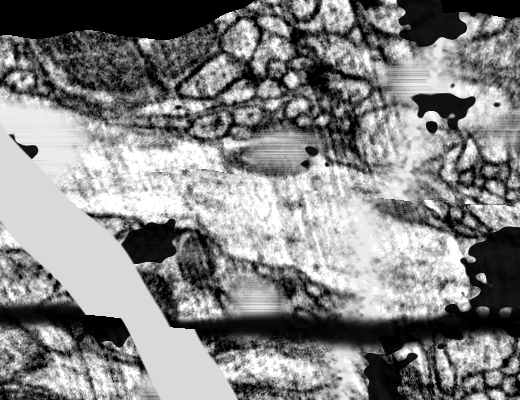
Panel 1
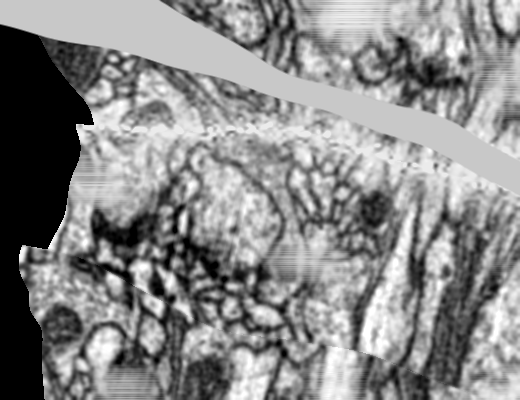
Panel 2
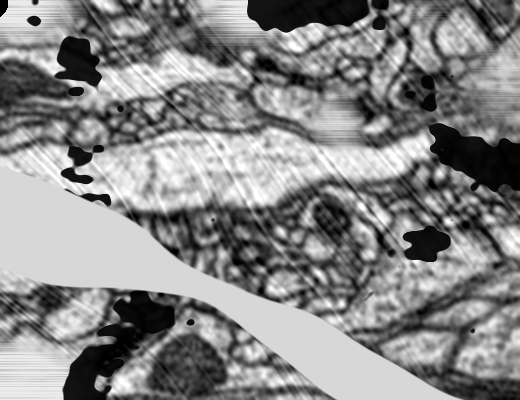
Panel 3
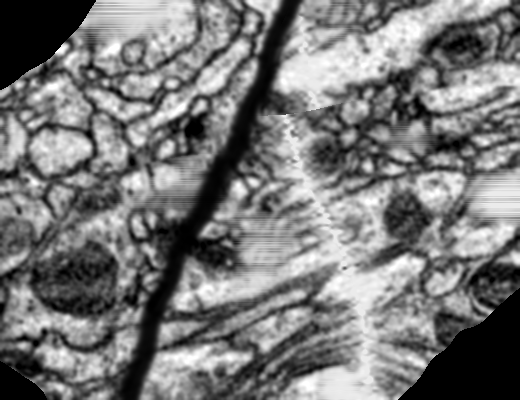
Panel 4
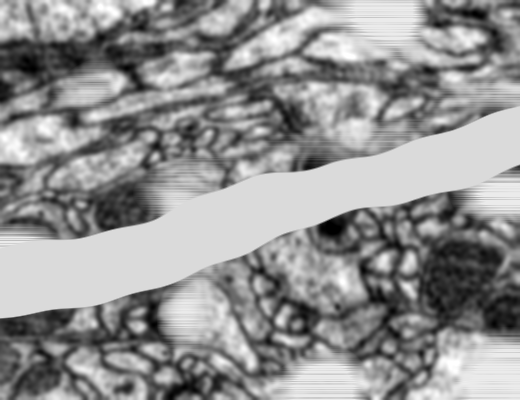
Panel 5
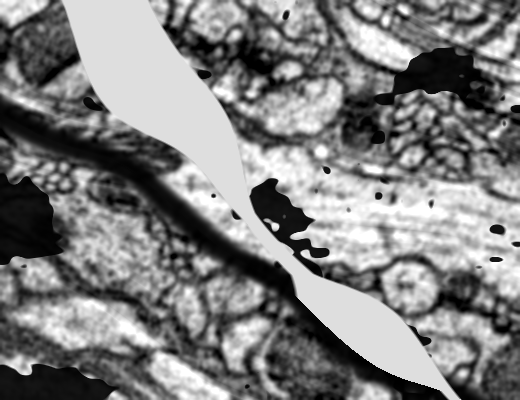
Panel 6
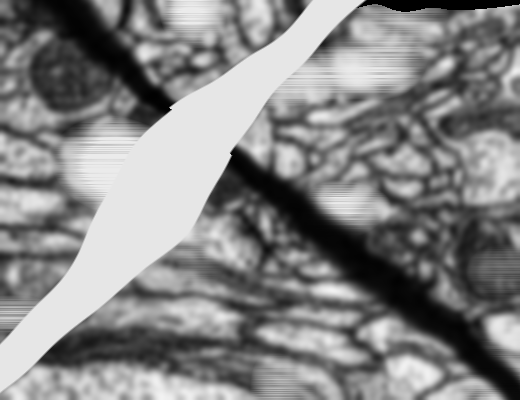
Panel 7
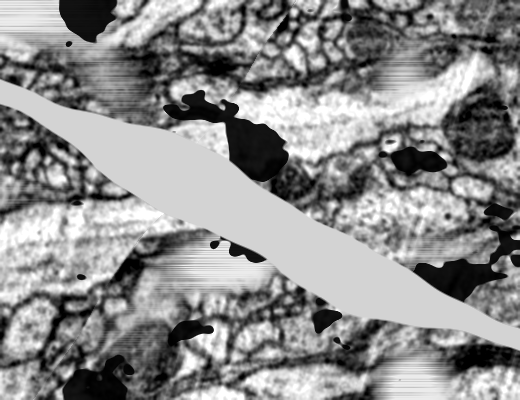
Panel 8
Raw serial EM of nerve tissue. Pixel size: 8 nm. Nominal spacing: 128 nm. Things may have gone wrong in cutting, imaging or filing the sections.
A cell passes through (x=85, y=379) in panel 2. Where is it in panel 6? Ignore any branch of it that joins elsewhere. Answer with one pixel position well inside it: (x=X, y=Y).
(x=35, y=52)

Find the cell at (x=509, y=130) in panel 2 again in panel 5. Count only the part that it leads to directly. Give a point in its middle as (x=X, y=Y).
(x=171, y=68)

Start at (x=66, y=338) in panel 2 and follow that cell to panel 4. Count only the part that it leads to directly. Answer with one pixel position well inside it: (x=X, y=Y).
(x=68, y=105)

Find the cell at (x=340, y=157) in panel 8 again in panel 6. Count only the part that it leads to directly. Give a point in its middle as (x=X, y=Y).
(x=126, y=194)

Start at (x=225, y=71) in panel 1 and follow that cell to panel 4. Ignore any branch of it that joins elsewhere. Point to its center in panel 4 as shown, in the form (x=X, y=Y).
(x=52, y=151)

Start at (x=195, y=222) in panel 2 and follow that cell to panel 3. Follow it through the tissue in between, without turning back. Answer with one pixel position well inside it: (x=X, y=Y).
(x=302, y=106)

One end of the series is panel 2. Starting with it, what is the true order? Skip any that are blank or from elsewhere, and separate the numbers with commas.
2, 5, 7, 4, 3, 8, 6, 1

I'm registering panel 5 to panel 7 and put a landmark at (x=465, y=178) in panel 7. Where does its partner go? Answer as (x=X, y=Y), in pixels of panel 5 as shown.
(x=432, y=354)

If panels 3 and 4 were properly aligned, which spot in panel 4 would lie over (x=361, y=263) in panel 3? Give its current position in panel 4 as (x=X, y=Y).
(x=232, y=244)

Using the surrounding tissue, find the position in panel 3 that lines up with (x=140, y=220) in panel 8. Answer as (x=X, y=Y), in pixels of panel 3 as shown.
(x=237, y=155)

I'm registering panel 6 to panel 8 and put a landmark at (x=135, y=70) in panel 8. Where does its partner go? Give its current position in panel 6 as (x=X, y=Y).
(x=360, y=76)

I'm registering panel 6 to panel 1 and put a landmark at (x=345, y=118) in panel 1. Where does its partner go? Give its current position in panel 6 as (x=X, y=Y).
(x=273, y=81)

